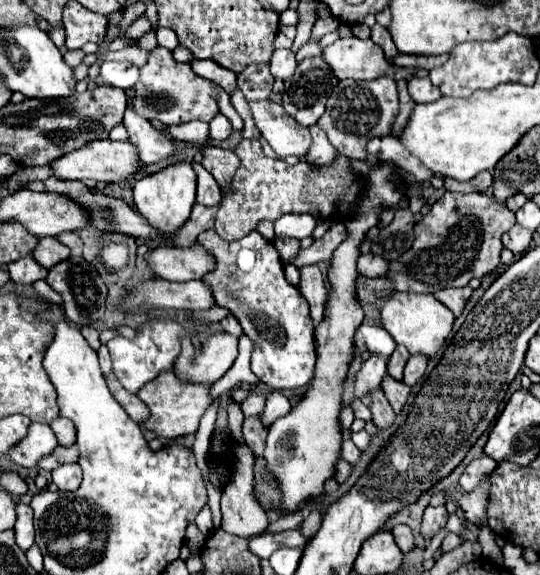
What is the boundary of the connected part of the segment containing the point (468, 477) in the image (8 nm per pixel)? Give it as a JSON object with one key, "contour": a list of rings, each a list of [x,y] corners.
{"contour":[[[478,457],[478,459],[474,459],[474,461],[466,467],[466,471],[462,473],[462,477],[460,477],[460,487],[462,487],[464,491],[472,491],[486,473],[492,473],[492,471],[494,471],[494,467],[496,467],[496,461],[490,459],[490,457]]]}

